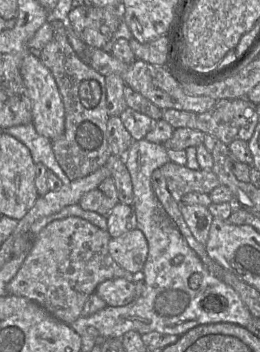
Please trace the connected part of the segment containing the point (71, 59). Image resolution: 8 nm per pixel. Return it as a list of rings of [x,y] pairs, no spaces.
[[[53,20],[52,40],[38,53],[41,62],[50,70],[58,86],[65,110],[65,130],[61,137],[52,141],[55,158],[71,181],[85,177],[105,165],[112,156],[108,142],[107,122],[110,117],[107,110],[105,76],[95,71],[73,50],[67,38],[67,22]]]

